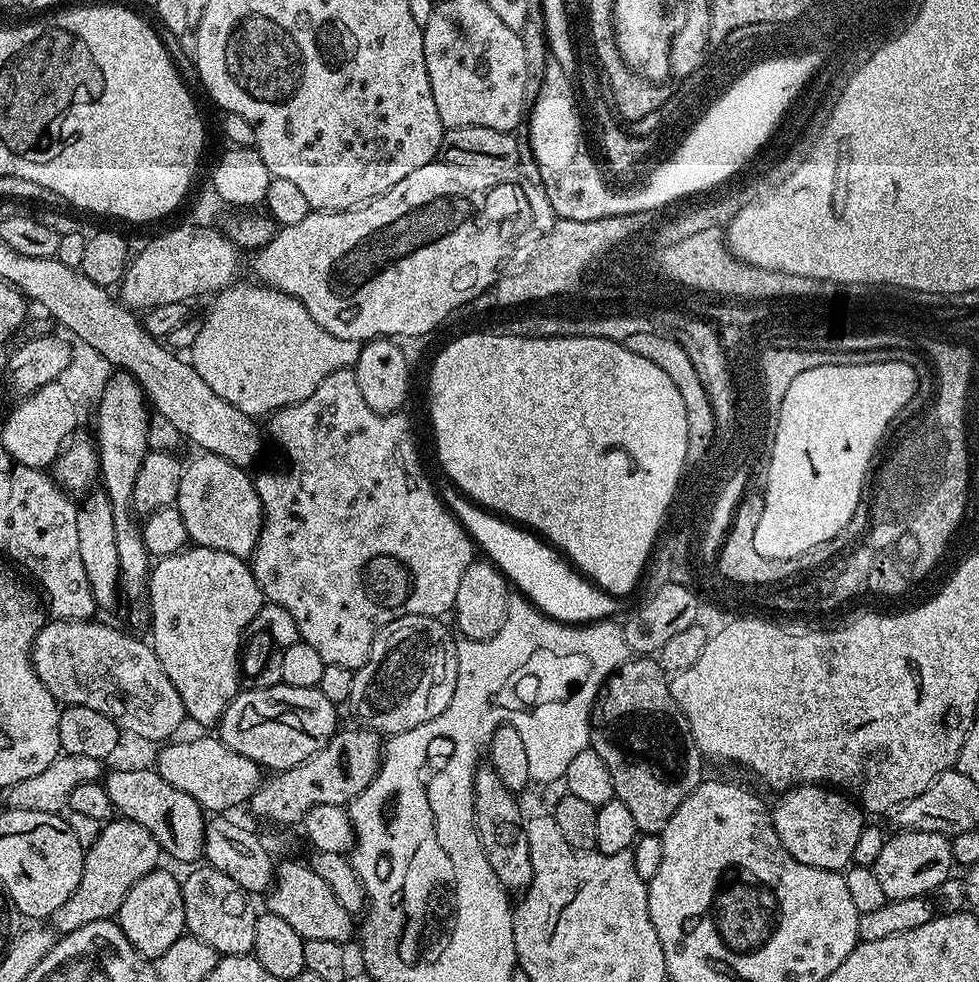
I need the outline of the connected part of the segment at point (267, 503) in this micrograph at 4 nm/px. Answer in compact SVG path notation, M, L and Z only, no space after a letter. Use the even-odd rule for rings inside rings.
M343 368L338 370L334 374L330 374L317 390L314 391L310 397L305 401L300 401L296 405L286 405L284 408L280 408L271 413L270 421L266 424L266 432L273 436L274 439L280 443L282 451L288 455L288 468L284 468L281 472L260 472L255 473L254 479L256 481L256 489L258 490L258 498L262 502L262 510L264 511L264 525L260 531L260 537L256 543L256 549L252 551L250 557L250 567L254 578L258 582L258 586L264 592L265 601L282 606L282 610L287 610L290 614L290 618L294 618L294 626L298 626L298 634L300 639L305 640L310 646L314 646L314 650L318 650L318 654L322 654L325 664L333 664L334 666L346 666L350 669L358 669L366 662L366 658L370 654L370 646L374 642L374 638L379 632L383 630L390 622L394 622L398 618L403 616L434 616L437 618L443 617L443 612L451 613L456 607L456 599L458 598L458 586L462 583L462 574L466 574L466 570L472 564L474 559L474 541L468 534L468 529L456 519L451 507L447 503L444 504L440 501L438 493L432 489L432 484L428 481L428 476L424 473L424 468L420 465L420 456L416 453L416 440L412 437L412 424L404 417L404 414L400 412L392 412L388 416L378 414L374 410L370 410L370 406L366 406L366 401L362 399L362 390L358 390L358 382L356 381L356 374L352 368Z

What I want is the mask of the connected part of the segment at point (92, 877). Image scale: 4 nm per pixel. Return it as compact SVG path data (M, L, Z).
M123 818L107 821L100 829L98 842L86 849L78 890L74 890L74 894L70 894L50 918L55 931L60 934L73 932L82 930L82 926L90 926L90 922L113 919L122 902L126 902L126 894L130 894L134 882L157 871L159 860L162 860L160 847L146 826L138 826L138 822Z

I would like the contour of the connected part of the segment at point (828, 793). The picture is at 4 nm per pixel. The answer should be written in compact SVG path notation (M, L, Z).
M802 784L787 789L781 796L784 797L776 805L773 803L770 811L774 830L782 846L786 846L788 853L806 866L814 866L831 872L847 869L850 864L850 842L858 838L862 827L861 809L845 793L822 784Z

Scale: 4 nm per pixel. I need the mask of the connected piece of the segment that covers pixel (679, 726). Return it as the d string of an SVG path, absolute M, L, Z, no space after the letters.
M644 654L628 659L604 681L604 687L596 693L596 703L592 706L590 746L598 758L606 762L606 770L610 770L615 799L628 807L637 829L644 834L663 832L666 822L674 818L674 810L686 802L688 795L700 785L705 775L705 761L700 755L700 748L694 742L682 710L672 697L669 673L664 671L659 659Z

